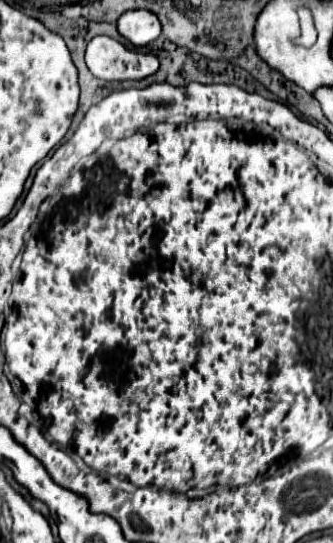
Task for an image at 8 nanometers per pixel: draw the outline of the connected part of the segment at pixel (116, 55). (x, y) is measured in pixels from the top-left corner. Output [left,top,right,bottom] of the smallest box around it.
[86,37,160,81]

